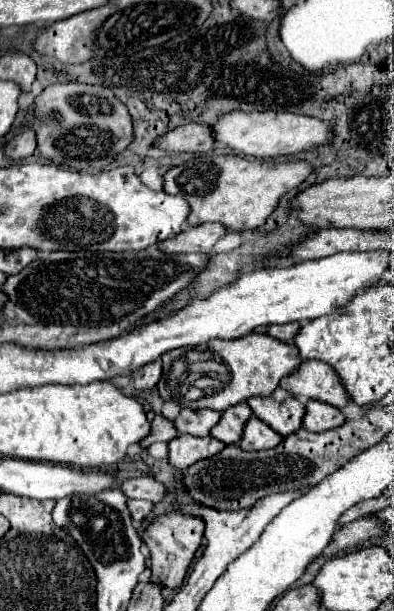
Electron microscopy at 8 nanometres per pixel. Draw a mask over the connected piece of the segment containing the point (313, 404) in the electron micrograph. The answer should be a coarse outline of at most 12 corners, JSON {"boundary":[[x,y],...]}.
{"boundary":[[318,400],[306,404],[304,428],[324,432],[344,424],[344,414]]}

